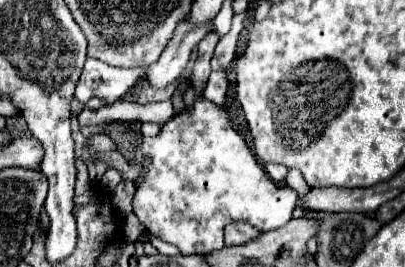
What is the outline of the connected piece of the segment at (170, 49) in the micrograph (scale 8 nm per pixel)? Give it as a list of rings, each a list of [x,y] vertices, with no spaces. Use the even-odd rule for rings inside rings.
[[[179,22],[167,48],[163,50],[161,58],[149,68],[147,80],[153,88],[167,88],[173,82],[179,80],[179,76],[183,74],[183,70],[187,68],[189,62],[189,54],[191,50],[205,38],[205,34],[209,34],[213,30],[213,22],[195,26],[191,22]]]

